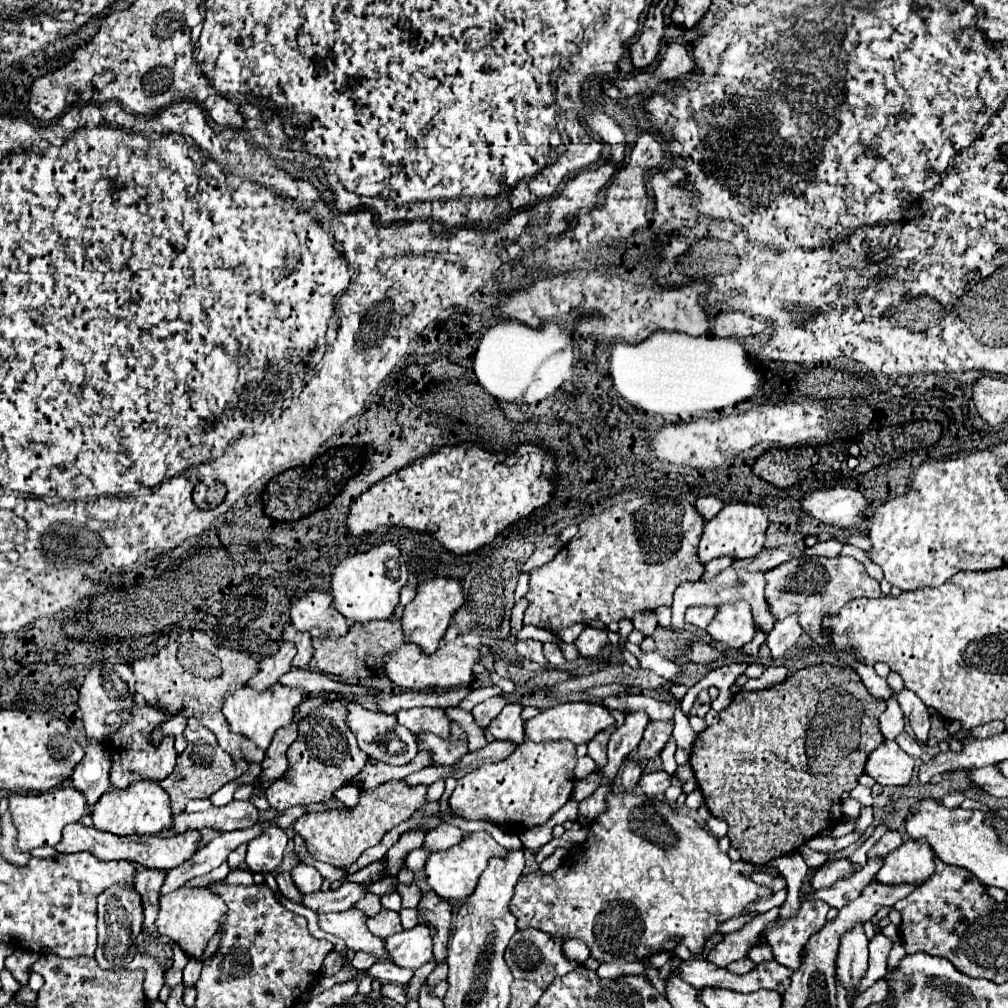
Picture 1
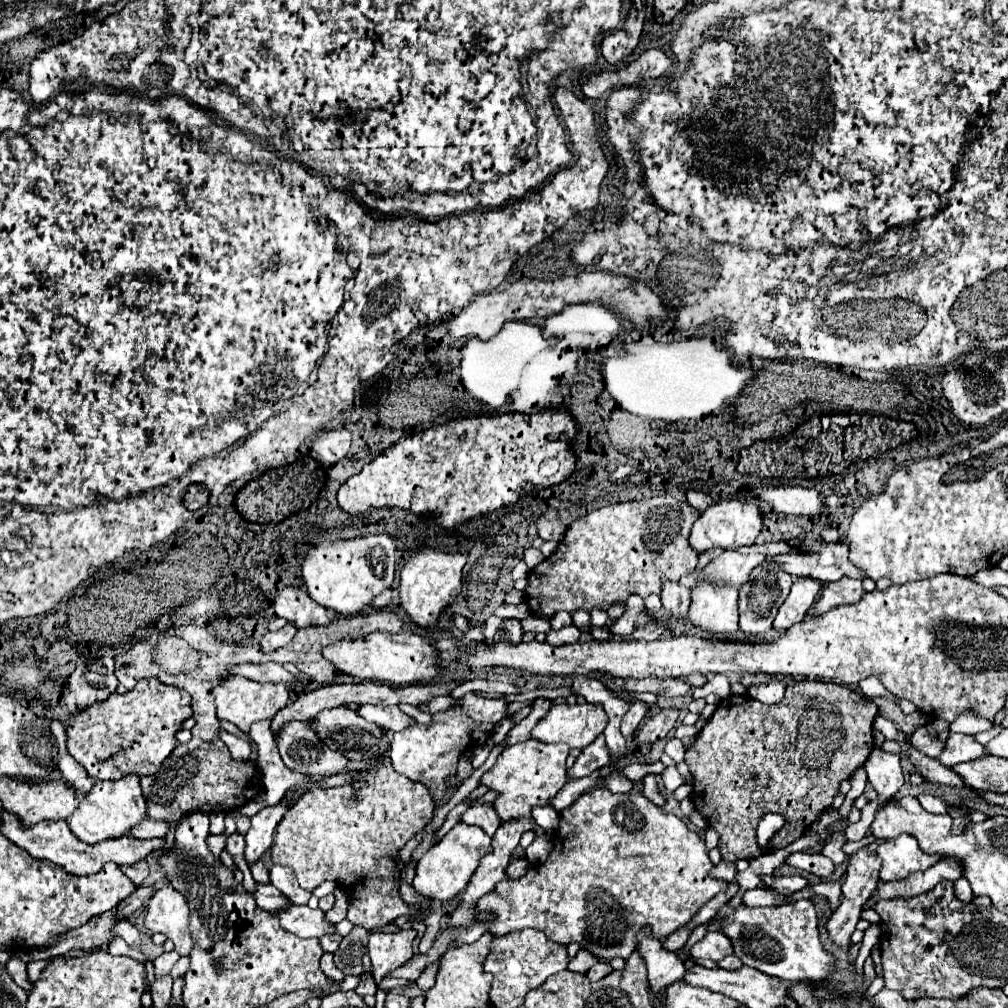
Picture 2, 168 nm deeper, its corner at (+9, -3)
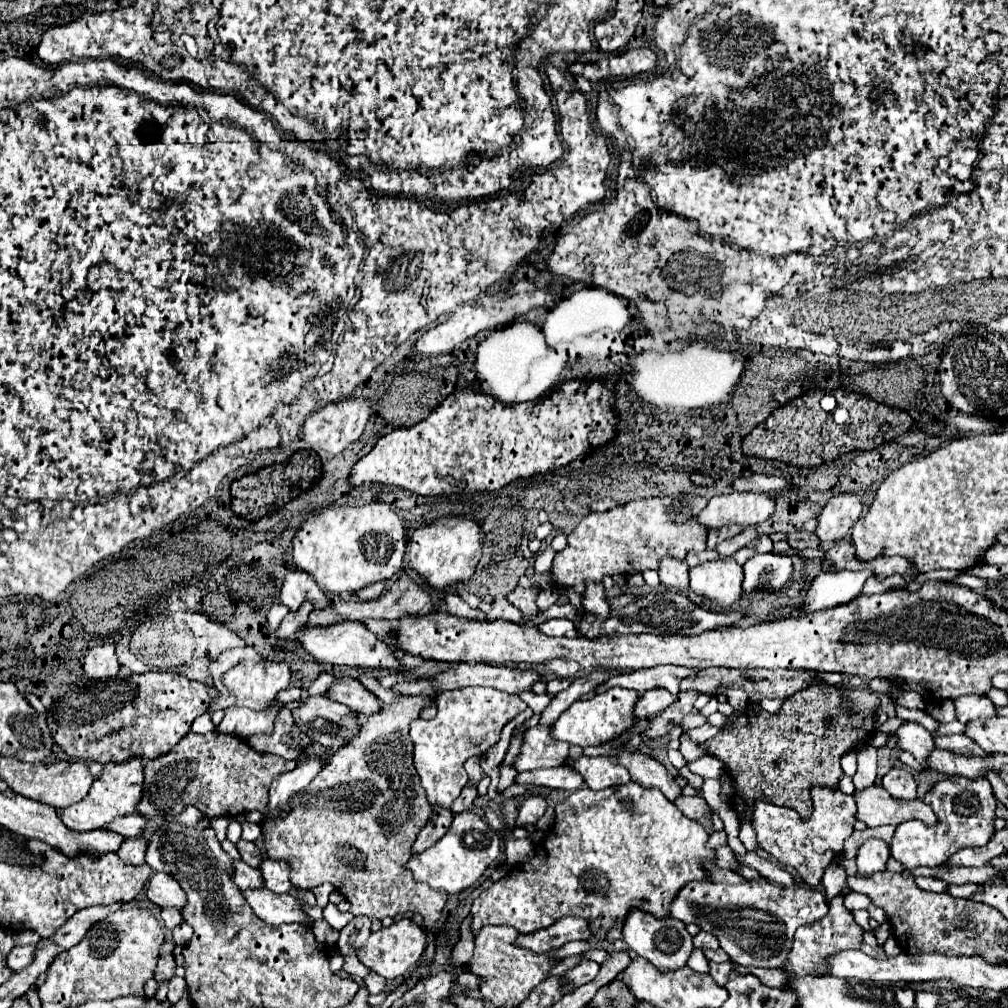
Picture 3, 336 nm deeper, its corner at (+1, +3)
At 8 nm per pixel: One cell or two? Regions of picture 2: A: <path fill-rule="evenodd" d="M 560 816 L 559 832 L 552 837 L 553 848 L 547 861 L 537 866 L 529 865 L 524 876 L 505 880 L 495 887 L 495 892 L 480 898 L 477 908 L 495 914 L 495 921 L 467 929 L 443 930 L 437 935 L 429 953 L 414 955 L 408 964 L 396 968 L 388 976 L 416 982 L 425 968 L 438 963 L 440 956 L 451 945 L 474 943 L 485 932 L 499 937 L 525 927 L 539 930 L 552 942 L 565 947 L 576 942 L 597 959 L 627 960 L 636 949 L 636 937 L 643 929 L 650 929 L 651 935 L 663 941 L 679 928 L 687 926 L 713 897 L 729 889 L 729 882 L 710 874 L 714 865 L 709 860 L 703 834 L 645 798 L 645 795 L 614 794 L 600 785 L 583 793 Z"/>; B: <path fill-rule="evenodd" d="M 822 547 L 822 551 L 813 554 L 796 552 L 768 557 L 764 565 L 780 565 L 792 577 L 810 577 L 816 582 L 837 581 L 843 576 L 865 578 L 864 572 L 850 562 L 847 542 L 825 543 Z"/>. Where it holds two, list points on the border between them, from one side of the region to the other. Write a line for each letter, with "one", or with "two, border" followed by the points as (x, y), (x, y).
A: one
B: one

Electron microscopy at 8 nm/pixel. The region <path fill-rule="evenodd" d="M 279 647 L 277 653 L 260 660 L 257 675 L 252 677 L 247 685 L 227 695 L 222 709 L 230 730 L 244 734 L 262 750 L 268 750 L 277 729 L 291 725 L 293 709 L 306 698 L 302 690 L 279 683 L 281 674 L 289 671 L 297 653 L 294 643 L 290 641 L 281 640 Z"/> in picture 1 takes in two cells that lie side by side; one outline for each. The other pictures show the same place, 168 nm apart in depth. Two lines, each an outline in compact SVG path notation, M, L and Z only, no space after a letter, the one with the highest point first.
M281 640L279 647L277 653L260 660L259 671L248 681L247 686L252 686L254 690L265 691L267 686L279 683L281 674L289 671L297 653L296 647L287 640Z
M280 683L267 686L265 691L252 689L252 686L244 685L227 695L223 705L223 715L228 720L230 730L234 733L244 734L249 741L256 744L262 750L268 750L272 739L282 727L291 725L293 721L293 709L305 700L306 695L296 687L288 687Z

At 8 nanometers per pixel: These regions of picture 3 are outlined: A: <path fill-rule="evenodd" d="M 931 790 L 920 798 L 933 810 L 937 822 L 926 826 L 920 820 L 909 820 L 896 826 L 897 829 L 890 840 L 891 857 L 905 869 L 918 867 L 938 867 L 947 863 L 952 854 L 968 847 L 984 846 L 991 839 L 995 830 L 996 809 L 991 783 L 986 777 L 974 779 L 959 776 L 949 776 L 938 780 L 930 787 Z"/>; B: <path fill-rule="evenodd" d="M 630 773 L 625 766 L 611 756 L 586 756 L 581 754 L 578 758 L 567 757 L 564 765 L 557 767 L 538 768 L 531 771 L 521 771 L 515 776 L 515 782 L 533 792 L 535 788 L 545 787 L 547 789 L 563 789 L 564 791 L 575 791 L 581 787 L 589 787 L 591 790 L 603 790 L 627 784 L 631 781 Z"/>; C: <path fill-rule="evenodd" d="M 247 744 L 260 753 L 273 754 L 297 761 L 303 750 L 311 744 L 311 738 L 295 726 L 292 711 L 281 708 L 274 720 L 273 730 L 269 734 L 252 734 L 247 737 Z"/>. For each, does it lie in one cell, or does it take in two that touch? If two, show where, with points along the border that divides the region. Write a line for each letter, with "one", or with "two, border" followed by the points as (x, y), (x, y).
A: one
B: two, border (564, 765), (574, 770), (582, 778), (582, 782), (585, 785)
C: one

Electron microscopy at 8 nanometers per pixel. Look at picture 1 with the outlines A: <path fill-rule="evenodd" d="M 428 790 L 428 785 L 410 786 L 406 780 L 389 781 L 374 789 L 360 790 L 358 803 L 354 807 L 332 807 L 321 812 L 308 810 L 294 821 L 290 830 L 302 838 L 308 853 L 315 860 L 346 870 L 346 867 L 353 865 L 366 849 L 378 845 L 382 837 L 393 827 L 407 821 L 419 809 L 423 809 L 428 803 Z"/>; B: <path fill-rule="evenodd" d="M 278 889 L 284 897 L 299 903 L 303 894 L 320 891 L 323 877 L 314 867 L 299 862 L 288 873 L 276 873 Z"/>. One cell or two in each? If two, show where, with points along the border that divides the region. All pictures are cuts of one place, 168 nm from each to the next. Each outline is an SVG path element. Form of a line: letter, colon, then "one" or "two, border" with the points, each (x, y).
A: one
B: two, border (289, 872), (292, 883), (303, 893)

